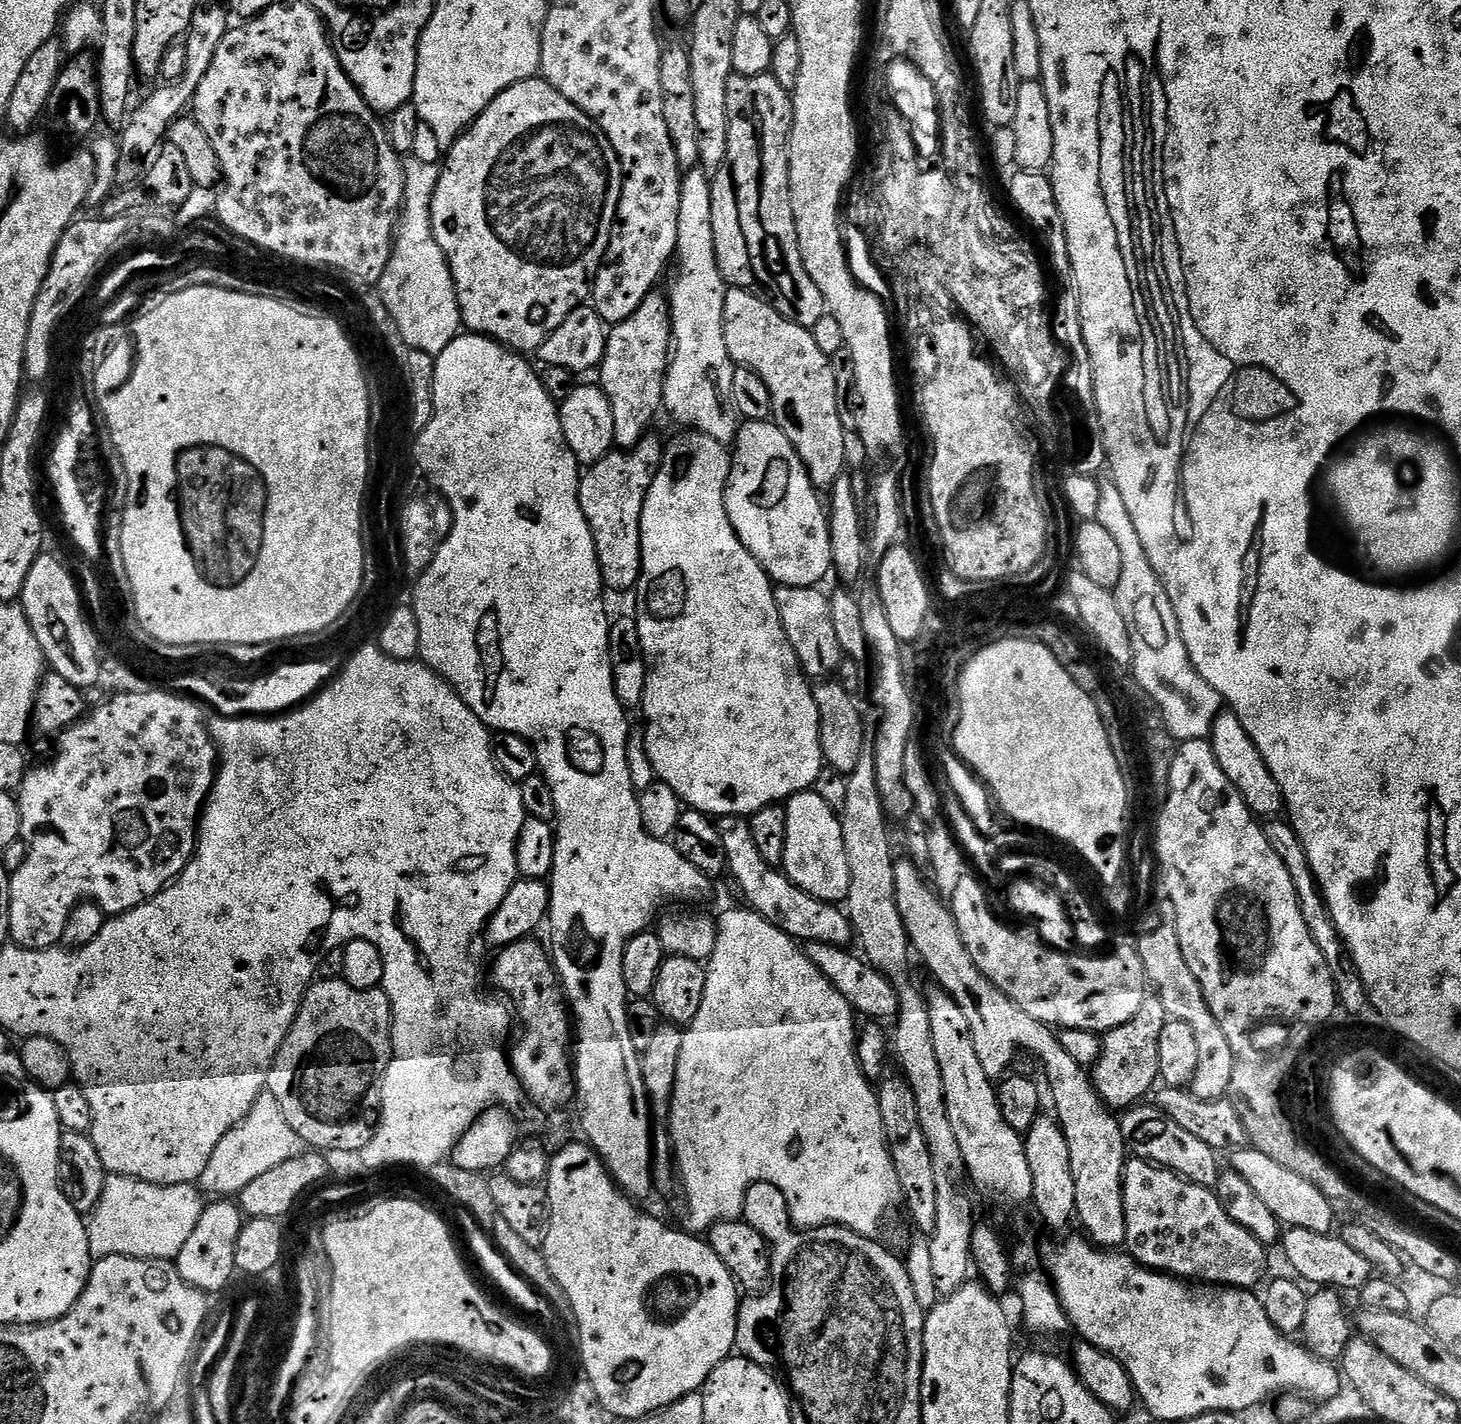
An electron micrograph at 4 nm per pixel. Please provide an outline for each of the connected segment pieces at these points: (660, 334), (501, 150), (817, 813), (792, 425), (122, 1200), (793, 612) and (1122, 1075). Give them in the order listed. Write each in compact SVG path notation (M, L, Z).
M663 291L646 294L642 306L626 318L626 322L611 325L604 357L598 369L598 387L610 398L610 410L614 410L615 447L627 450L649 435L656 411L664 402L664 380L672 349L672 307Z
M533 78L530 80L523 80L514 86L510 86L502 94L498 94L498 98L494 98L494 102L490 102L490 106L486 106L486 110L475 120L471 128L461 134L455 144L447 149L446 159L443 161L440 169L438 186L434 190L434 198L432 199L432 229L434 230L434 238L438 242L438 246L442 246L442 254L446 254L448 265L452 271L454 286L456 287L456 297L458 298L458 306L460 307L460 319L463 327L467 329L469 333L489 336L492 340L498 341L499 344L503 344L506 348L511 348L514 352L529 354L528 352L535 353L539 350L542 346L542 342L546 342L546 338L550 334L554 334L554 330L558 330L558 326L562 326L562 322L566 322L566 318L576 308L589 303L592 294L592 282L596 279L596 271L600 269L600 264L604 260L604 255L608 249L608 243L612 237L612 228L616 225L616 211L618 210L620 195L622 194L624 178L625 174L620 165L618 154L614 150L614 146L610 146L606 134L602 134L600 127L598 127L585 112L578 110L578 106L574 106L574 102L562 98L562 94L558 94L558 90L554 90L554 86L547 84L544 79Z
M815 790L799 792L786 804L787 854L784 875L806 894L839 905L847 901L850 890L850 862L846 858L846 842L842 838L840 816Z
M728 288L724 303L724 337L726 350L730 354L733 365L754 370L772 395L772 420L790 438L790 446L798 454L798 458L806 466L808 477L813 488L830 490L840 476L845 475L844 463L848 460L848 444L844 441L846 429L842 426L842 418L838 414L838 394L836 393L836 369L833 361L822 350L818 350L818 342L814 342L811 331L778 314L766 301L759 300L752 292L744 288Z
M109 1175L104 1181L102 1198L87 1221L90 1250L93 1257L96 1258L101 1256L137 1256L139 1260L175 1261L182 1246L186 1246L186 1238L190 1238L190 1234L194 1234L194 1226L198 1226L198 1218L204 1212L205 1207L206 1200L201 1189L191 1184L165 1186L142 1182L129 1176Z
M819 587L814 588L776 588L778 614L782 618L782 626L786 630L786 638L790 638L790 646L794 646L794 654L798 658L804 675L816 682L824 682L840 668L840 663L846 660L843 647L839 645L837 631L834 630L834 618L831 617L831 602L827 595L820 593Z
M1152 994L1142 1002L1142 1010L1122 1026L1110 1030L1100 1046L1100 1060L1091 1073L1096 1092L1113 1110L1127 1110L1139 1105L1148 1091L1151 1093L1161 1079L1159 1070L1159 1039L1163 1027L1170 1021L1160 997Z

